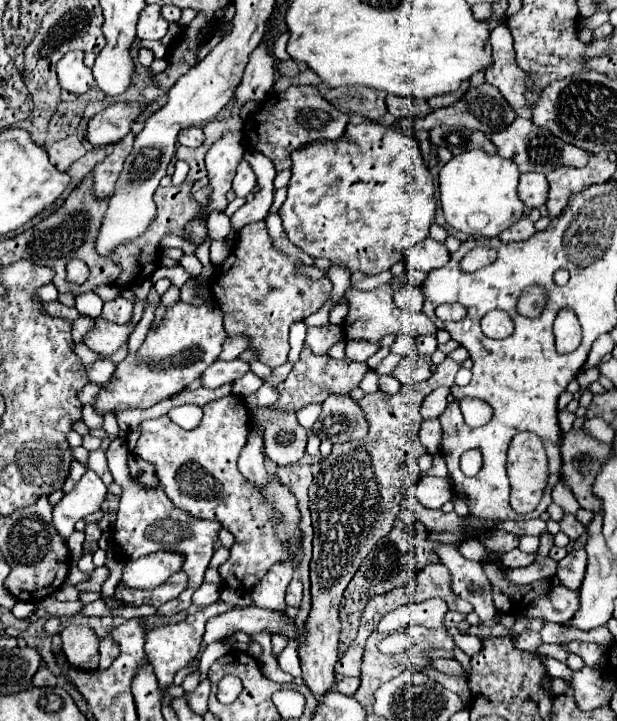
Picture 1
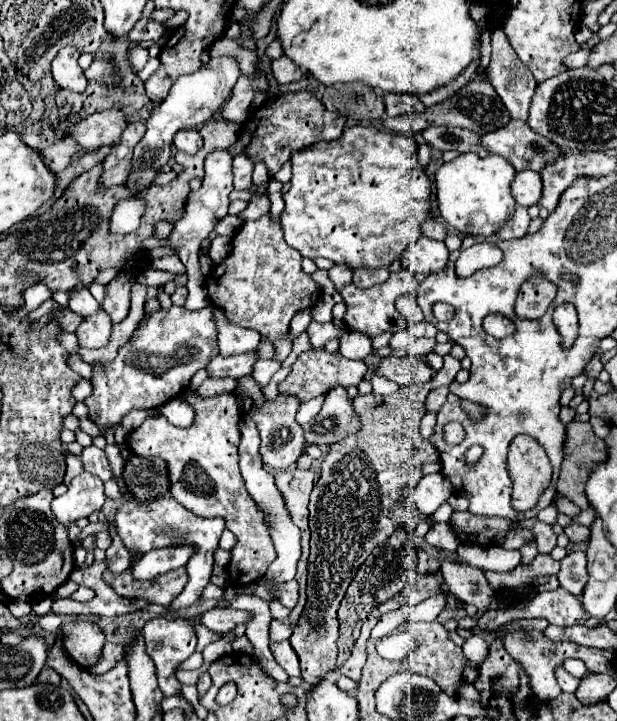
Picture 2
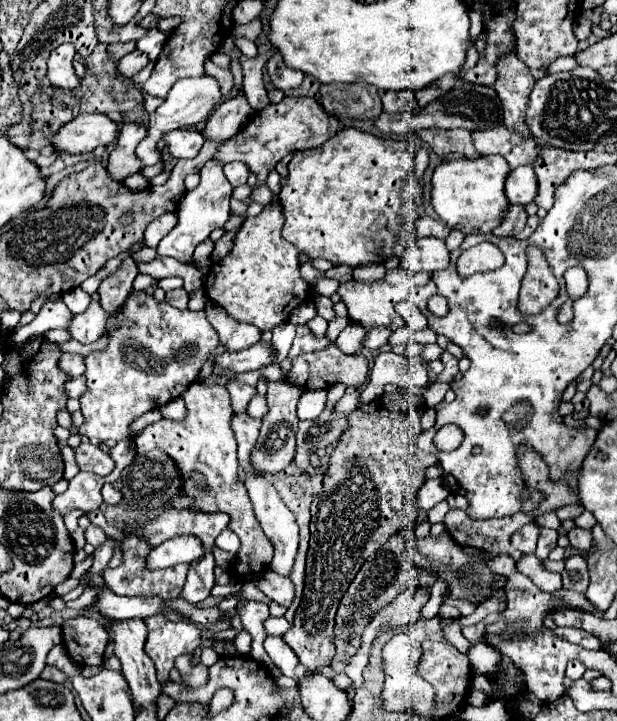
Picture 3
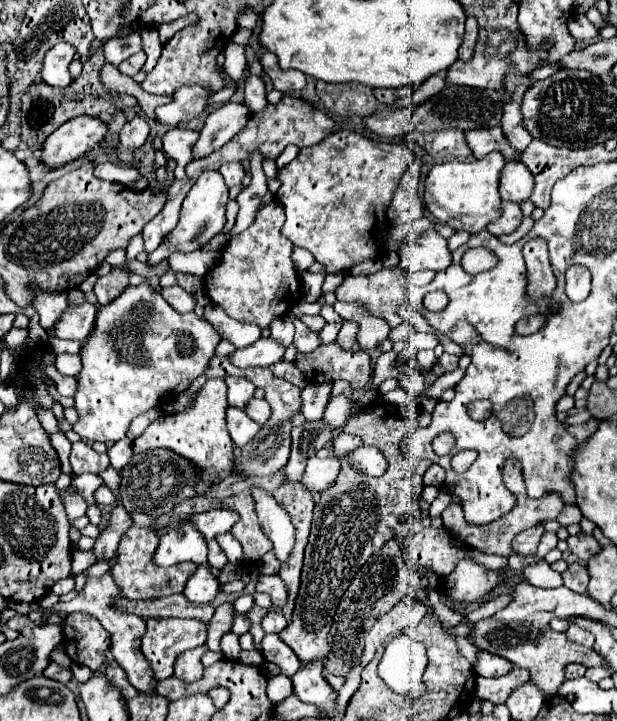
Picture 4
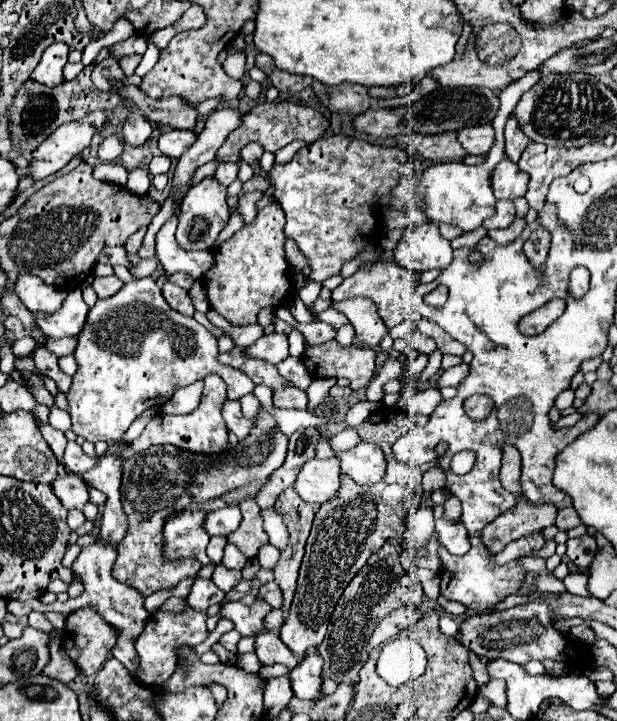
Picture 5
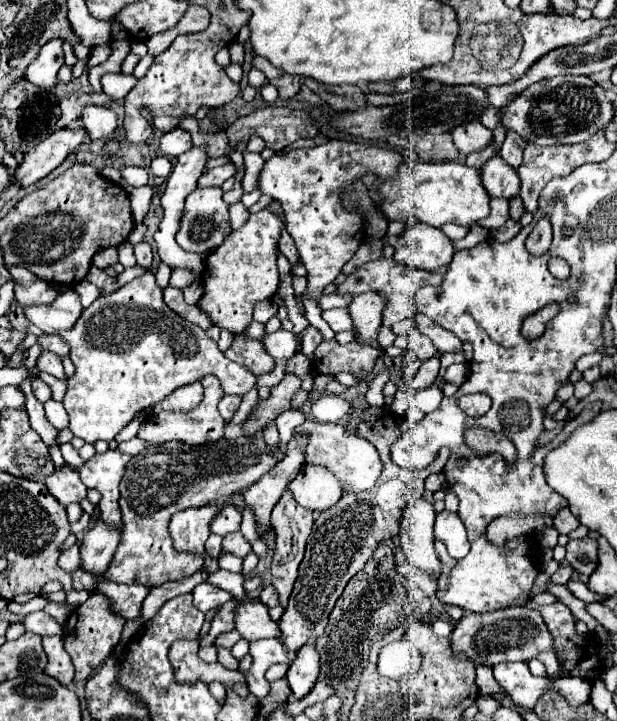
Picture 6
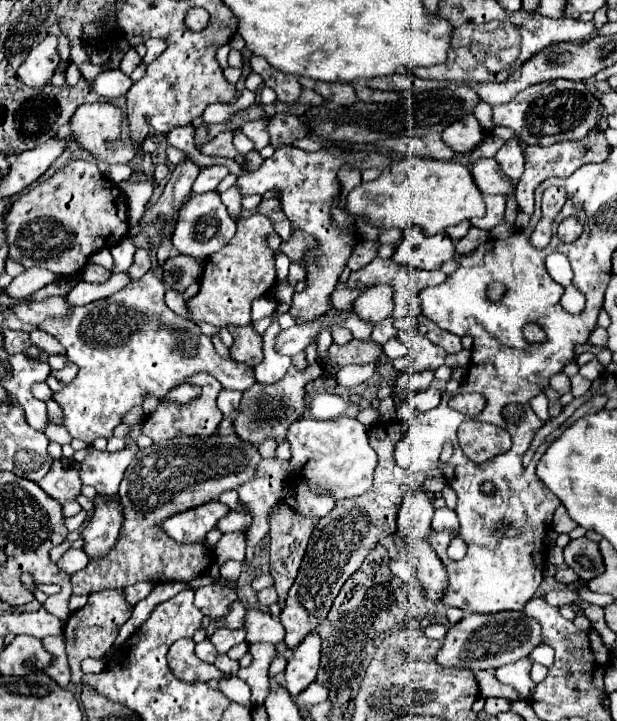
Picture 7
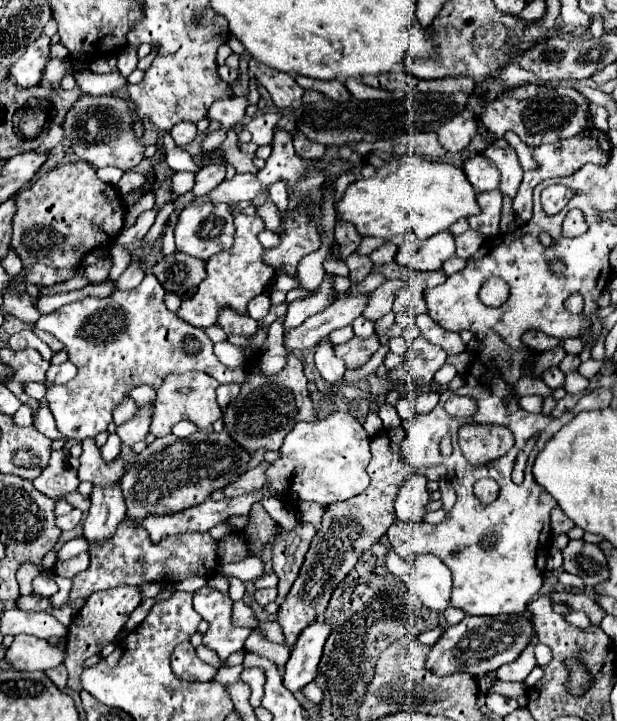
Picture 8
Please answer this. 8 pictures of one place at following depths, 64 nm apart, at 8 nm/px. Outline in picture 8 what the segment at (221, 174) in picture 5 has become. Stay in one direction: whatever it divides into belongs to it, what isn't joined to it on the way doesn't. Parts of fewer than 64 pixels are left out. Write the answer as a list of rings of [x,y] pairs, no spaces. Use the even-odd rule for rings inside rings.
[[[208,166],[204,170],[200,170],[196,174],[196,186],[194,186],[194,194],[196,196],[204,196],[206,192],[210,192],[212,188],[216,188],[222,180],[224,180],[224,166]]]

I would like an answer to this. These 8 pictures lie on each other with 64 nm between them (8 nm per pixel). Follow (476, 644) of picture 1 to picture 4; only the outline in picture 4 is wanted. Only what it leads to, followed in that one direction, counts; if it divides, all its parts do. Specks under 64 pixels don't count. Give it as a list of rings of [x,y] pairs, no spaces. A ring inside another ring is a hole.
[[[478,652],[478,664],[476,664],[476,674],[488,676],[488,678],[498,678],[504,676],[512,670],[512,664],[500,656],[488,654],[488,652]]]

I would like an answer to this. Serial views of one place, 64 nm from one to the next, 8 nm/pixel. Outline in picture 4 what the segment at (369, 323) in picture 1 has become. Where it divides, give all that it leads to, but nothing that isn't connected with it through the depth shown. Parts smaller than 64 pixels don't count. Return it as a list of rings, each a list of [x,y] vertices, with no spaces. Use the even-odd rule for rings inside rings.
[[[394,266],[382,268],[372,276],[346,276],[336,288],[336,300],[364,302],[374,316],[384,318],[390,328],[396,328],[402,322],[398,308],[406,302],[406,290],[408,274]]]

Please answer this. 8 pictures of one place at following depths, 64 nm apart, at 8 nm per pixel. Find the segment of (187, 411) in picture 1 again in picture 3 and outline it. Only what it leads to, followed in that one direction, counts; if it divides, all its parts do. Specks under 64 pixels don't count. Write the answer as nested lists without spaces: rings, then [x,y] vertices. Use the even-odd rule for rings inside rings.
[[[182,398],[170,400],[170,402],[168,402],[164,408],[160,408],[160,410],[162,410],[162,416],[166,416],[166,418],[170,418],[170,420],[182,420],[182,418],[184,418],[184,412],[186,412]]]

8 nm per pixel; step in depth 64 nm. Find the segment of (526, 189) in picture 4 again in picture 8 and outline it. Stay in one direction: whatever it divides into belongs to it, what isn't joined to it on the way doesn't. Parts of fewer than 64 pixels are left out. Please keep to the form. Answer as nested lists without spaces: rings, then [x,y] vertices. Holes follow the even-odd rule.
[[[476,154],[476,156],[468,158],[468,160],[464,160],[462,172],[466,174],[468,182],[472,182],[472,186],[474,186],[476,192],[498,190],[500,172],[492,164],[492,160],[488,160],[484,154]]]

